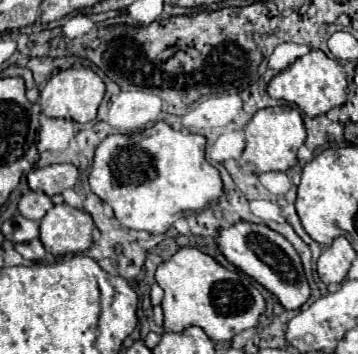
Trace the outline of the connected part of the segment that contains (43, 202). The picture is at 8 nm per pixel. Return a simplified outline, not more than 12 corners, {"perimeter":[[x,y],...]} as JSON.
{"perimeter":[[28,191],[18,201],[18,211],[40,221],[54,203],[48,195]]}

